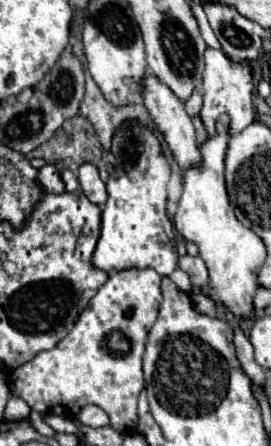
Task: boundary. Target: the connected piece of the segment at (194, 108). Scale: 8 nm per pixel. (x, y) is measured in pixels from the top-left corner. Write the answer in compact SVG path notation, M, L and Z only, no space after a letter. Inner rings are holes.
M196 89L196 93L184 105L186 105L186 113L190 117L196 117L200 113L200 107L202 107L202 93Z

